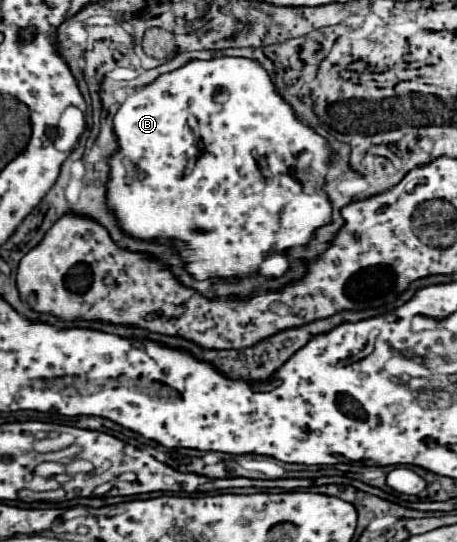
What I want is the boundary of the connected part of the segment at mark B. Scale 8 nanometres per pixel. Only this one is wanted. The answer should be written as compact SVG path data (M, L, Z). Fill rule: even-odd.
M221 56L221 58L211 58L211 60L189 60L185 66L161 74L155 82L135 88L129 92L127 100L119 106L119 110L113 116L113 134L117 138L117 150L107 158L109 164L109 180L107 180L107 194L105 194L105 204L107 208L115 214L117 224L125 230L127 236L139 238L139 240L153 240L153 242L163 242L169 244L173 250L177 250L179 258L185 262L185 270L195 278L195 280L207 280L207 278L247 278L253 274L259 274L259 264L273 252L273 254L285 254L287 248L291 246L305 246L313 240L315 230L331 224L331 200L327 192L323 190L327 172L331 170L331 156L333 148L323 138L317 134L311 126L307 126L293 110L293 106L275 90L275 84L271 82L267 70L251 58L241 58L241 56ZM187 114L195 114L199 120L199 128L205 128L205 138L201 140L205 148L205 156L197 158L197 146L193 142L193 132L187 124Z

